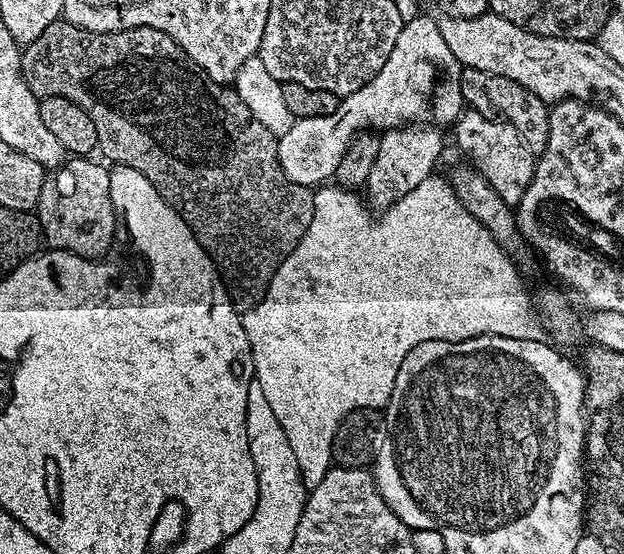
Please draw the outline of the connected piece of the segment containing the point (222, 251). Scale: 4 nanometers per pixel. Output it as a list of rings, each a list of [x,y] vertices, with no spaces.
[[[59,18],[35,41],[31,41],[21,53],[21,76],[27,81],[31,93],[37,96],[38,100],[47,97],[67,97],[67,101],[75,101],[95,121],[95,133],[97,134],[97,146],[100,154],[105,154],[110,159],[110,164],[119,167],[130,167],[139,169],[155,185],[155,189],[161,196],[169,202],[187,221],[191,233],[195,233],[198,247],[205,250],[208,262],[212,263],[219,277],[225,286],[225,292],[233,303],[233,308],[238,313],[244,313],[259,305],[259,301],[267,293],[269,282],[273,280],[274,273],[279,269],[279,265],[287,256],[299,245],[303,233],[307,233],[307,225],[311,225],[313,216],[313,191],[303,185],[295,185],[287,179],[280,167],[277,165],[277,141],[278,136],[272,135],[257,118],[255,112],[247,109],[247,105],[237,96],[236,90],[232,86],[217,83],[187,53],[183,53],[181,46],[167,33],[159,29],[150,27],[133,27],[130,31],[85,31],[81,27],[76,27],[65,22],[64,18]]]

